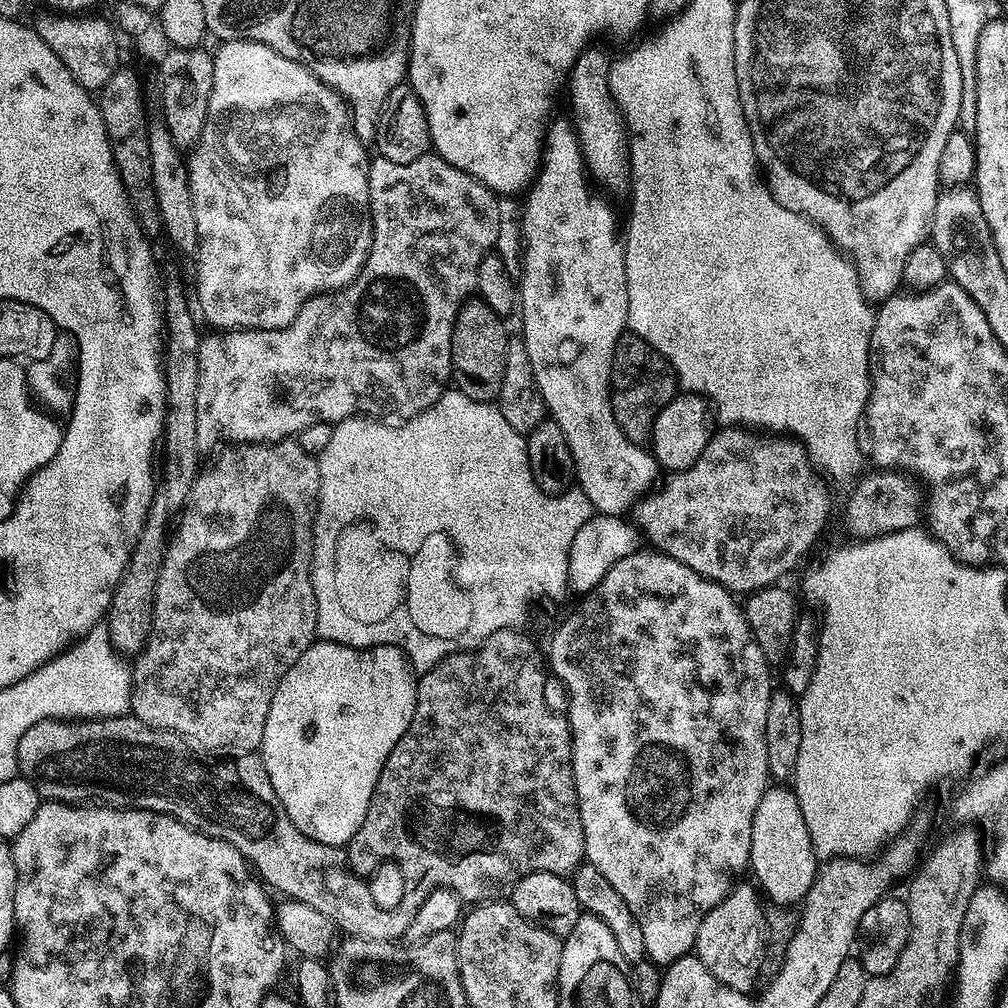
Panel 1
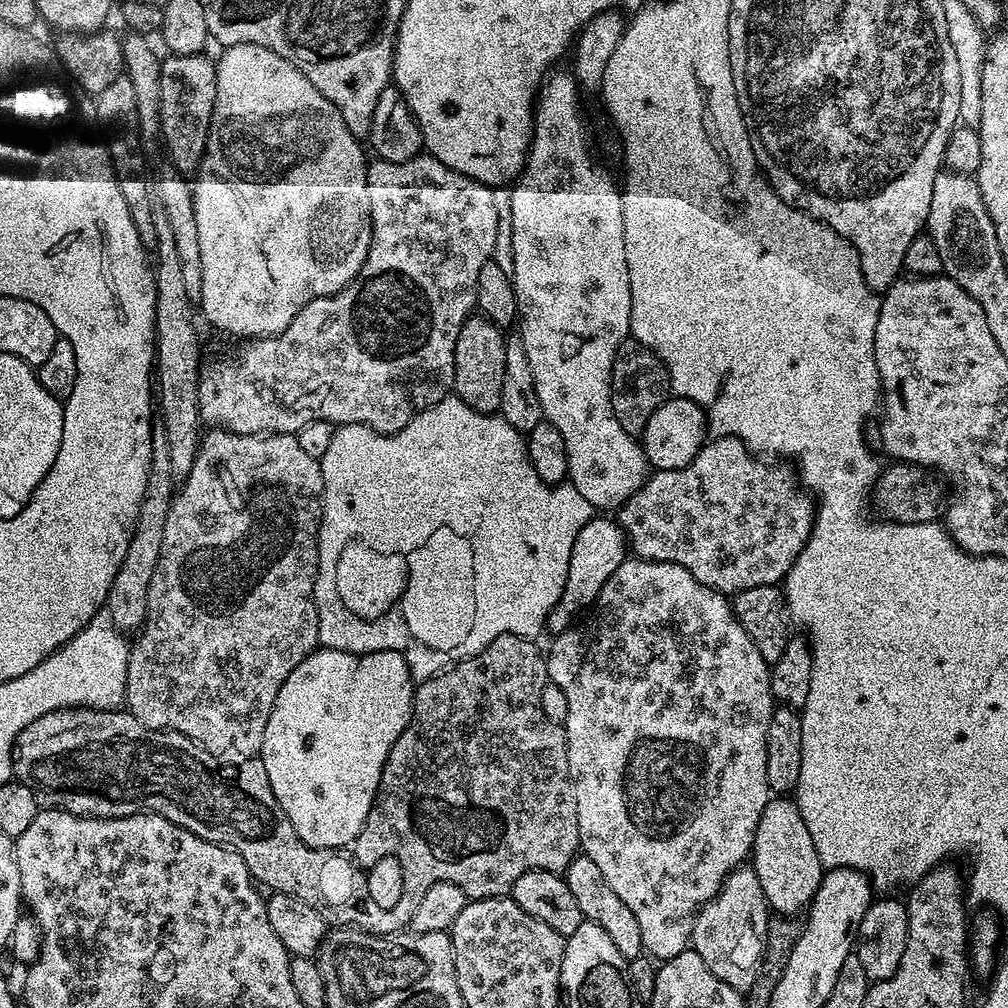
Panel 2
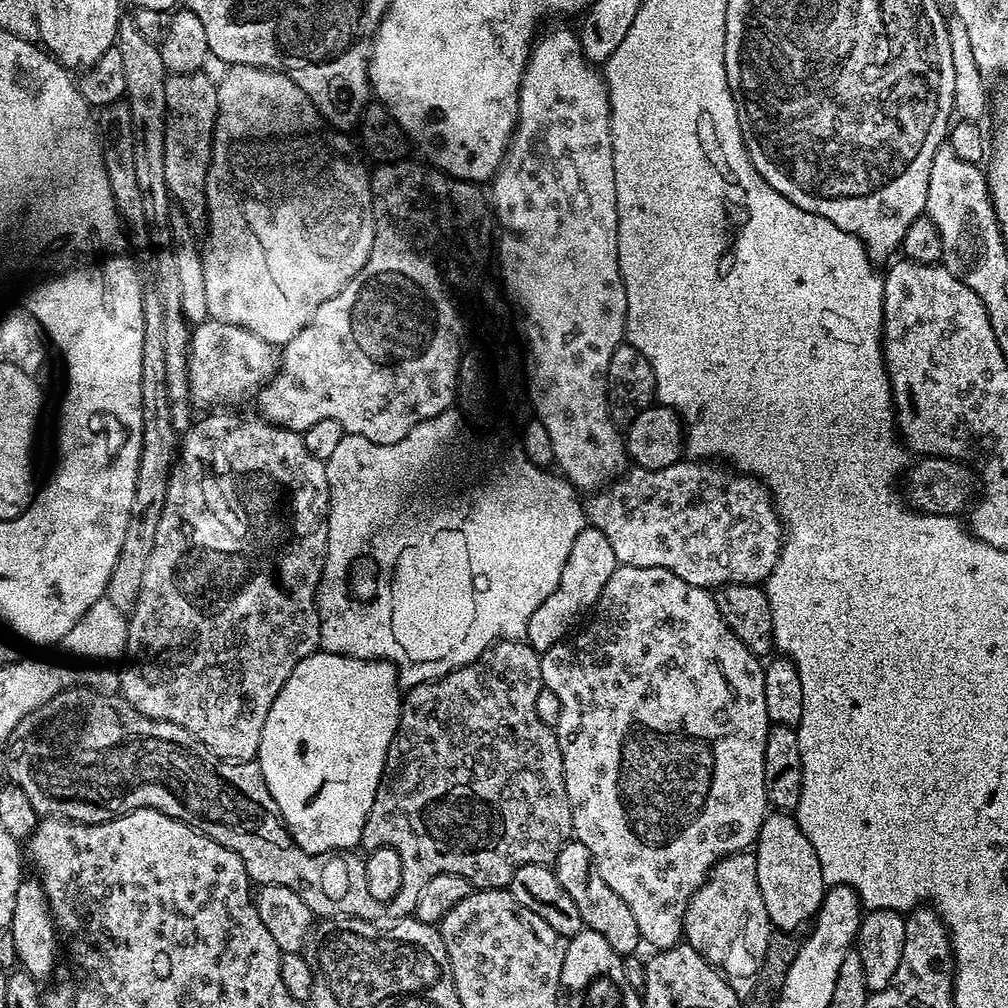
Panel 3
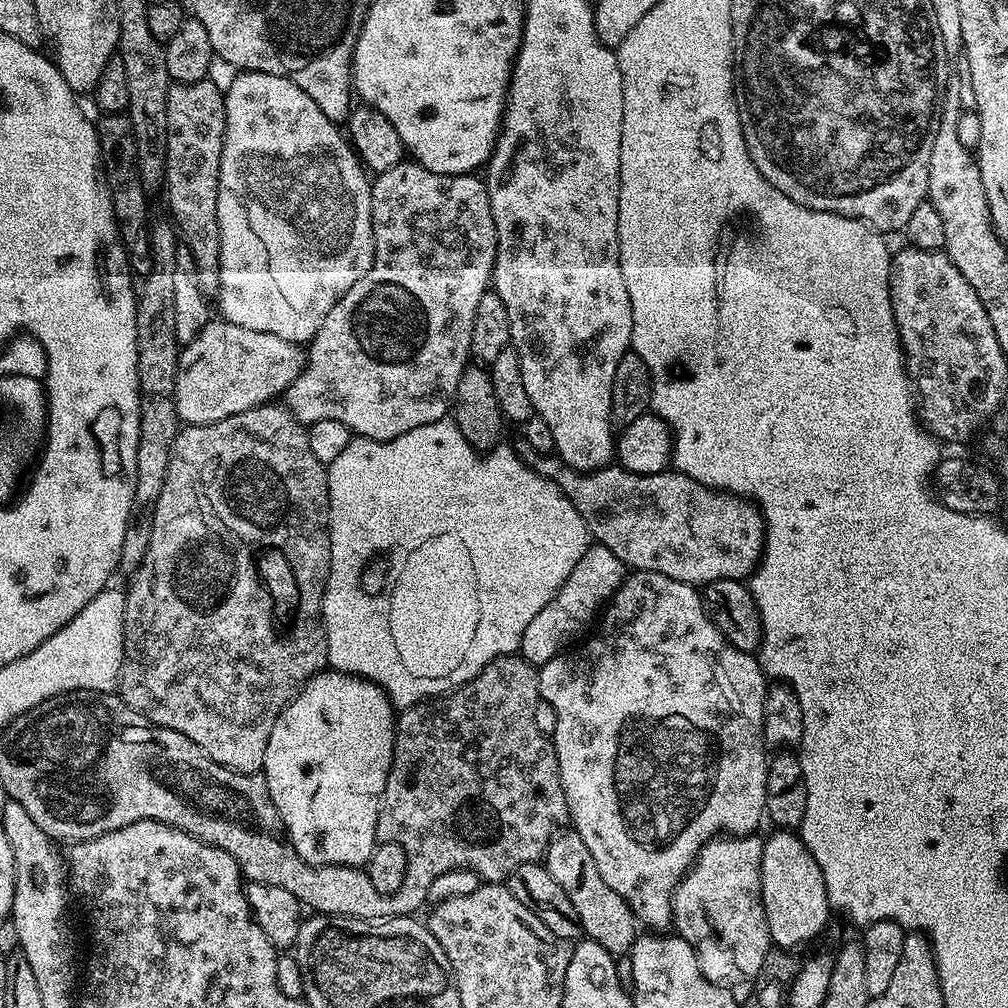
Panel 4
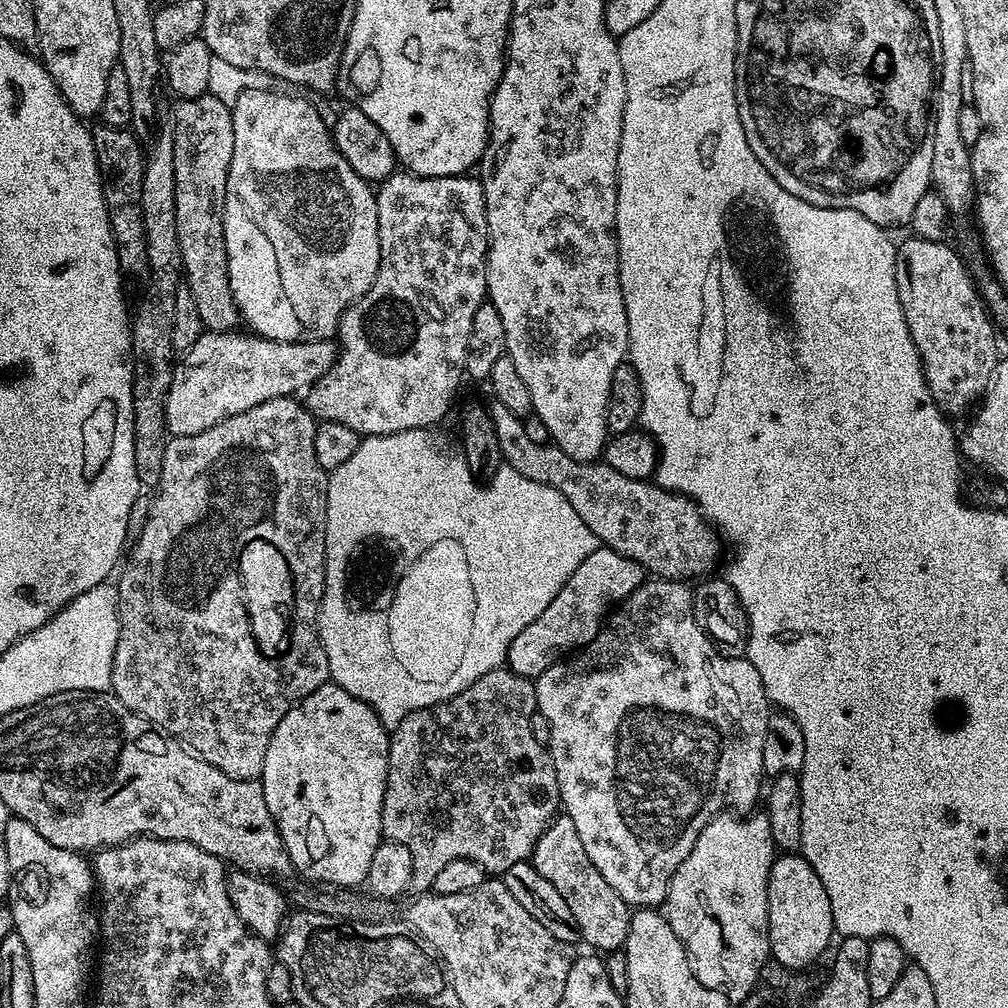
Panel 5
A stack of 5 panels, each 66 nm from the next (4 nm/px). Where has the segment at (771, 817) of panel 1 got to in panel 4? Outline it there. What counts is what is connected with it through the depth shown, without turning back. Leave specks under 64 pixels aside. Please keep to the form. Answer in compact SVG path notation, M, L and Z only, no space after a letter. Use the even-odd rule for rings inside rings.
M792 830L773 831L772 837L764 840L762 850L762 906L766 914L769 941L777 948L796 950L799 944L808 944L828 924L830 905L826 894L826 882L822 878L822 870L818 870L818 862L814 862L814 854L806 850L799 835Z

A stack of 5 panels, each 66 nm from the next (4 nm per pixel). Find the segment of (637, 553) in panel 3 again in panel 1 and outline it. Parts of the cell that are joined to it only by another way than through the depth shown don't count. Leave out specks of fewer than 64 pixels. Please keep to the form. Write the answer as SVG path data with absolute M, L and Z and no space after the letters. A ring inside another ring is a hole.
M724 426L719 430L713 431L710 442L706 442L706 450L690 466L681 472L673 472L667 477L664 488L657 487L647 496L641 499L634 509L634 523L642 531L643 539L651 545L655 551L666 554L682 566L690 566L698 574L702 574L715 584L721 584L733 594L751 594L760 588L766 588L777 583L779 576L784 576L808 551L812 548L812 543L820 536L820 531L824 528L824 523L828 520L828 515L832 512L832 496L828 493L828 484L816 473L817 465L812 456L809 455L807 448L799 439L793 438L788 434L765 434L760 430L753 430L748 426Z

